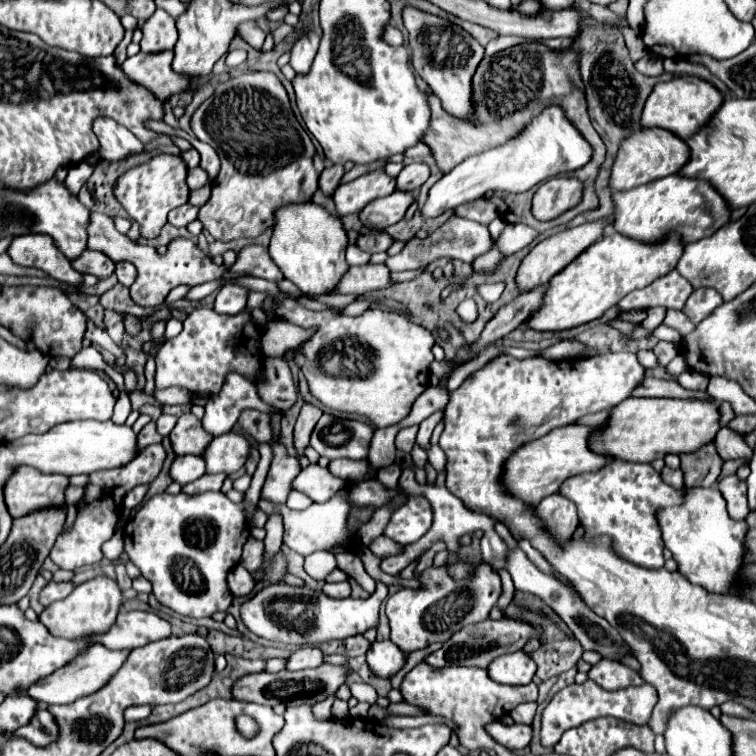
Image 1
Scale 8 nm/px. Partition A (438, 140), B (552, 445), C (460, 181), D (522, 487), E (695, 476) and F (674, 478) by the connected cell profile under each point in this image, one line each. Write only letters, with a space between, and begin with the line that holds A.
A
B D
C
E
F

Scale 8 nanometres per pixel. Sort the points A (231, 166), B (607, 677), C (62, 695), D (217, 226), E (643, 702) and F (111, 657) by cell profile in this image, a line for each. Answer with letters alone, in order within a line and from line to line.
A D
B
C F
E

